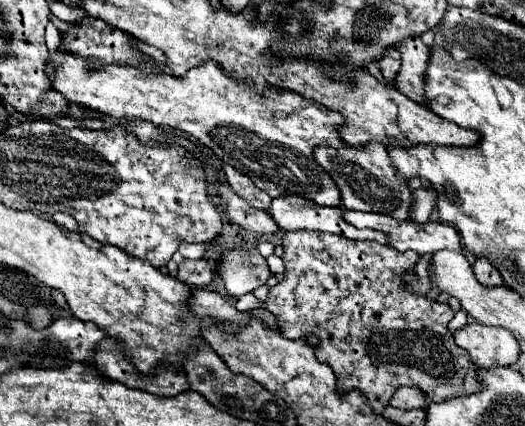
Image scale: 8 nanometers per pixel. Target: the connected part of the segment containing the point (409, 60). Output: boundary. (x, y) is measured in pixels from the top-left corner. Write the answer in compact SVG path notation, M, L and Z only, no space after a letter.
M409 37L399 45L399 53L403 55L401 71L395 79L395 87L407 95L411 101L423 103L423 75L427 71L427 59L431 57L429 47L423 45L421 37Z

